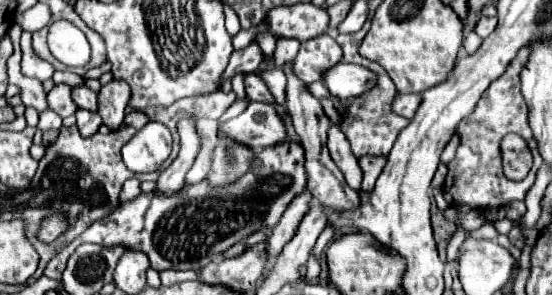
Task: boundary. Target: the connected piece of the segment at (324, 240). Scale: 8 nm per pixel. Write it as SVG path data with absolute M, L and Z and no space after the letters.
M327 224L327 228L321 232L321 236L317 238L317 244L315 244L315 254L317 254L317 258L321 258L321 252L323 252L323 248L331 242L331 238L333 238L333 226Z

